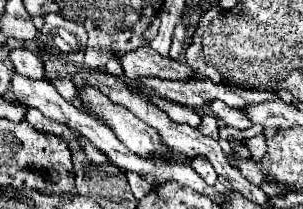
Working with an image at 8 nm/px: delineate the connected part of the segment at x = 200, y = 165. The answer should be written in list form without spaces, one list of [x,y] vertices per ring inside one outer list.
[[[196,156],[196,158],[192,158],[192,168],[206,180],[206,184],[214,184],[216,182],[216,178],[218,178],[218,174],[214,172],[214,168],[212,168],[212,164],[204,158],[204,156]]]

